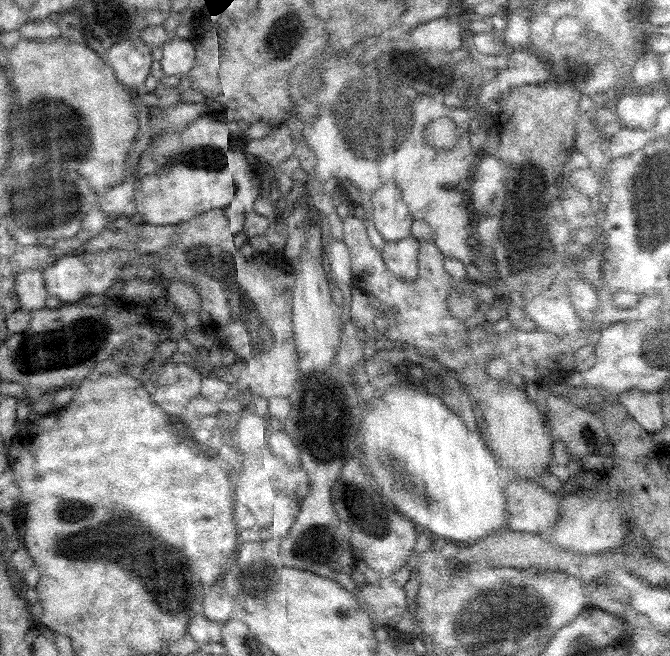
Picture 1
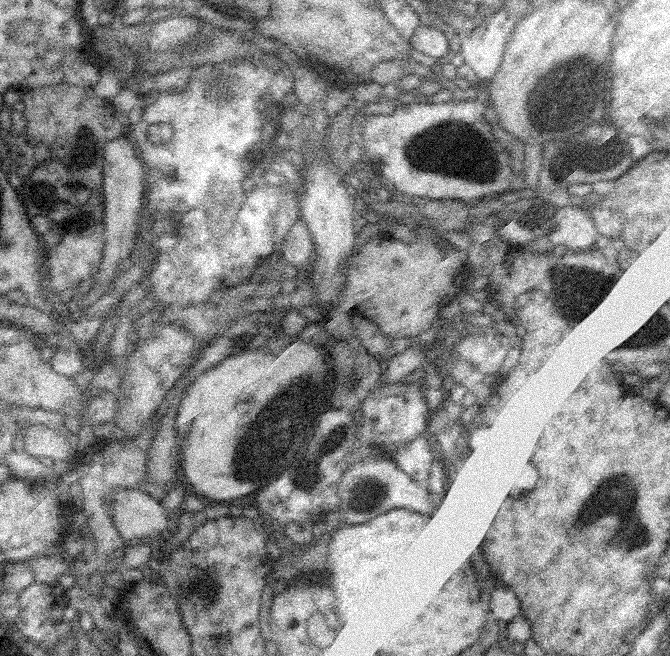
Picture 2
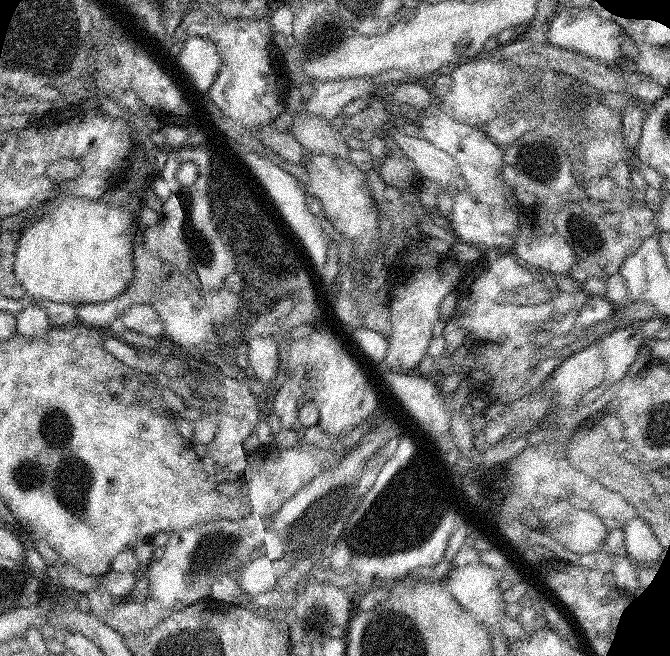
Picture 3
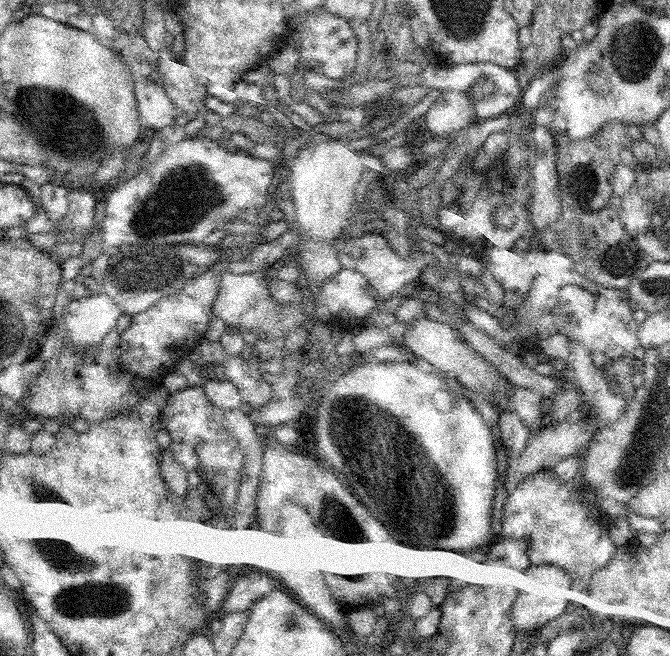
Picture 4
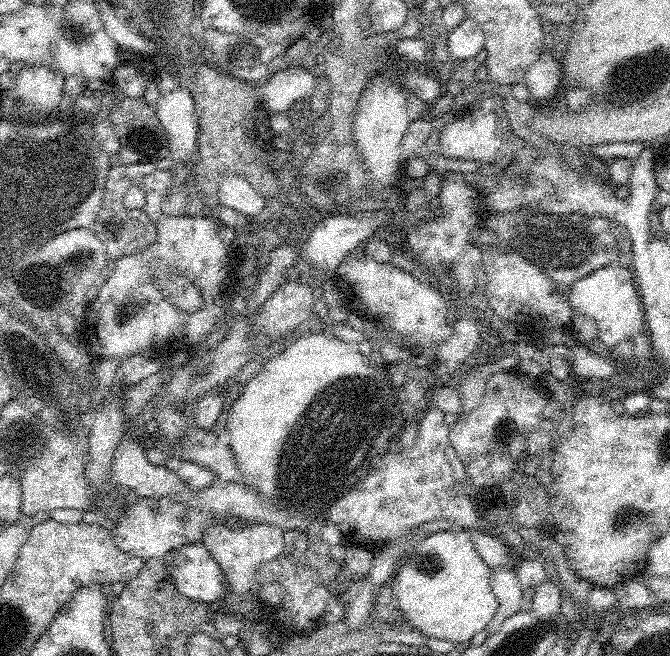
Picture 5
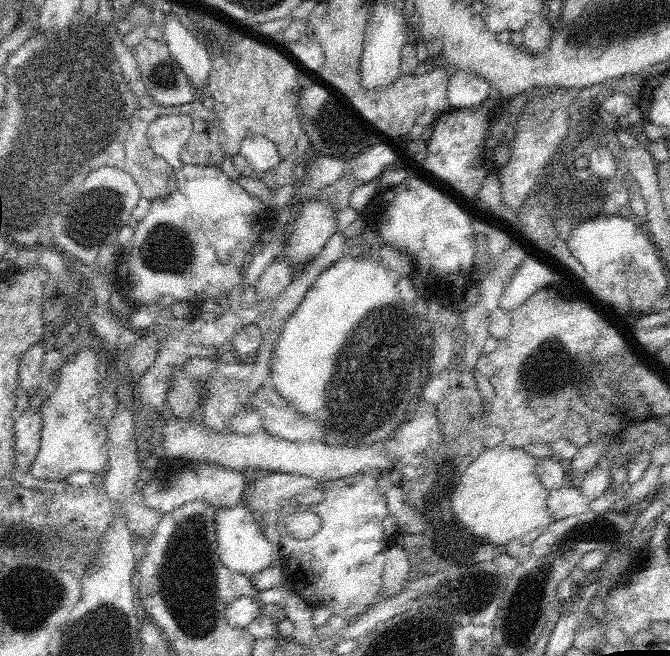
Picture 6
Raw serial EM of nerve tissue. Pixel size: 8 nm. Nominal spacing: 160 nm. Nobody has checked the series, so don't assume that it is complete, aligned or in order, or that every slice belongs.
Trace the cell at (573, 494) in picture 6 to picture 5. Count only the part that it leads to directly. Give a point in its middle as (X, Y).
(505, 583)

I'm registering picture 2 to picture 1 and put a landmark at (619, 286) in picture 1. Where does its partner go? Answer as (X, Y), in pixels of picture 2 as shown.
(20, 277)

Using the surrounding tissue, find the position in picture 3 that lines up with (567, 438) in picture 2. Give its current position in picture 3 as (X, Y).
(148, 462)

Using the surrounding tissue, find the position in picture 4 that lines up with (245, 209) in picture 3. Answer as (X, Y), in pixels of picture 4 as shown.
(395, 487)

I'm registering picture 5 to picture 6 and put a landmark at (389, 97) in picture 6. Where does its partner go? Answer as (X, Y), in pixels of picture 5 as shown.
(393, 138)

